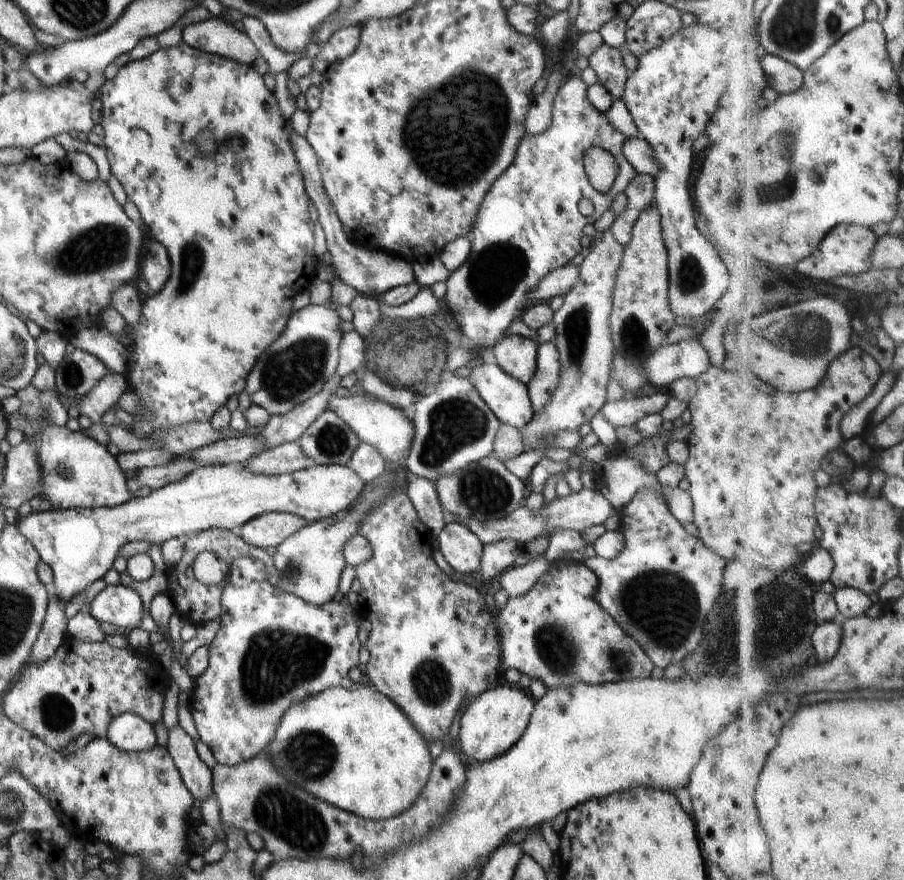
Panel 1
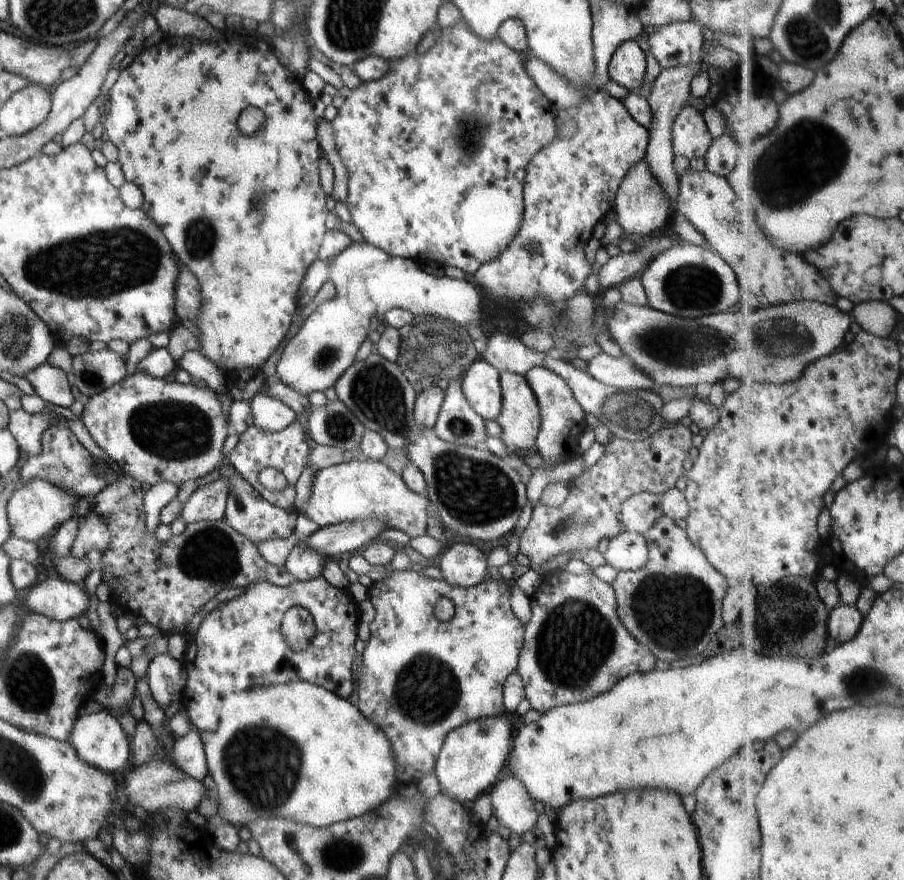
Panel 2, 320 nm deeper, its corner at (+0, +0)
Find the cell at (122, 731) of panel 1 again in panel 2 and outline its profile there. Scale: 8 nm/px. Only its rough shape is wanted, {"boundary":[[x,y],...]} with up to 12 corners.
{"boundary":[[102,709],[78,716],[67,743],[82,762],[122,778],[127,739]]}

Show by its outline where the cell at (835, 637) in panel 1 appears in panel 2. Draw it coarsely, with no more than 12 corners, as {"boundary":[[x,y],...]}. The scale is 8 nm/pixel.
{"boundary":[[842,602],[831,614],[831,636],[854,640],[865,617],[856,605]]}

